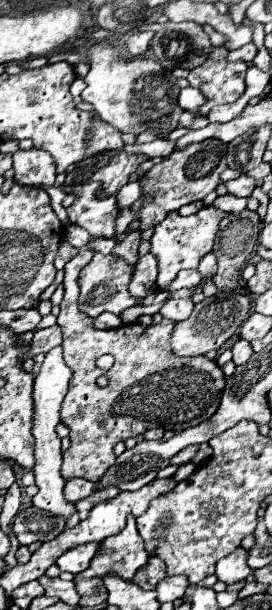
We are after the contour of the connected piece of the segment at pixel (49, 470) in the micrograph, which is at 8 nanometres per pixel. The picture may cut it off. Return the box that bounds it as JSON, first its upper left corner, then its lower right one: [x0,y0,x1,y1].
[33,346,77,518]

